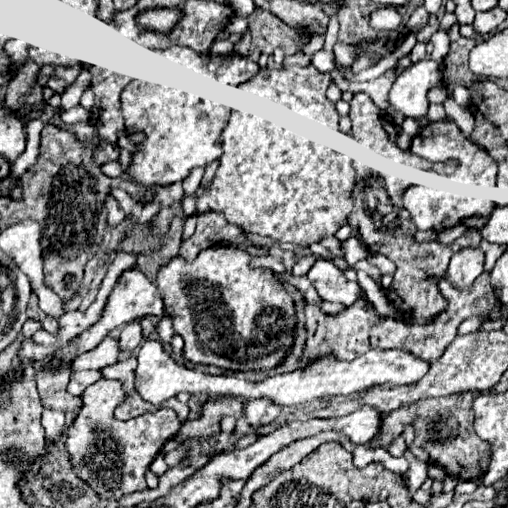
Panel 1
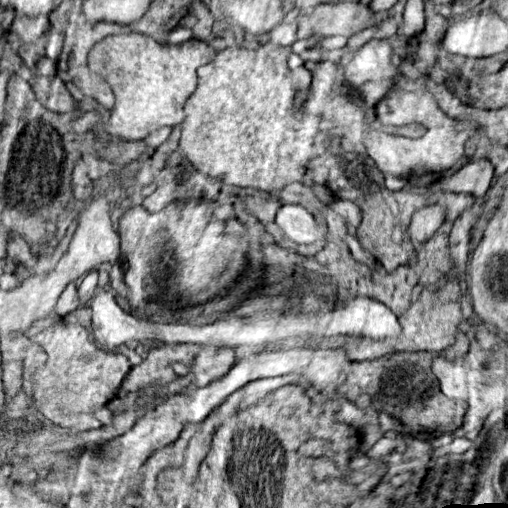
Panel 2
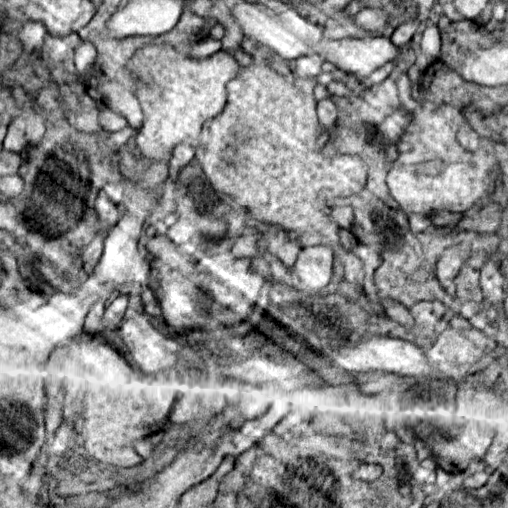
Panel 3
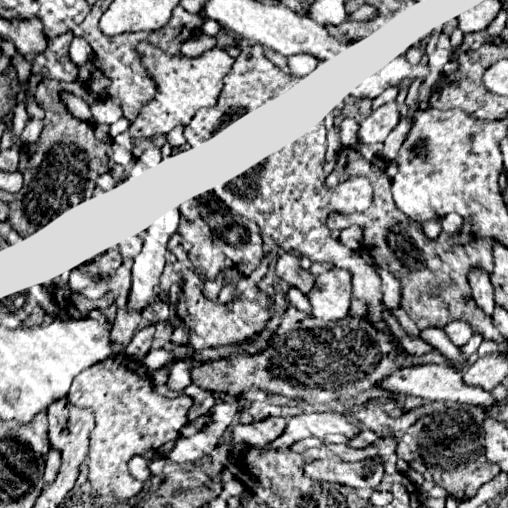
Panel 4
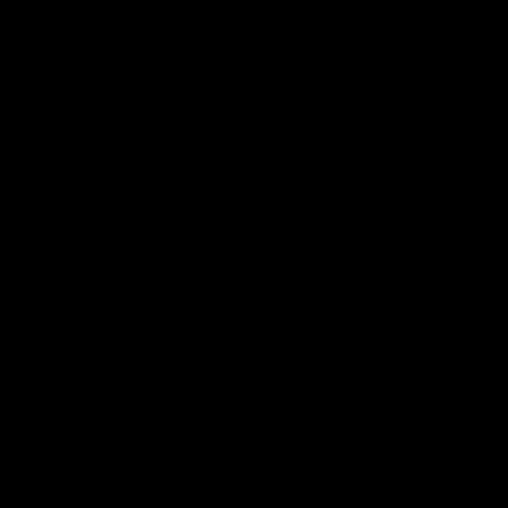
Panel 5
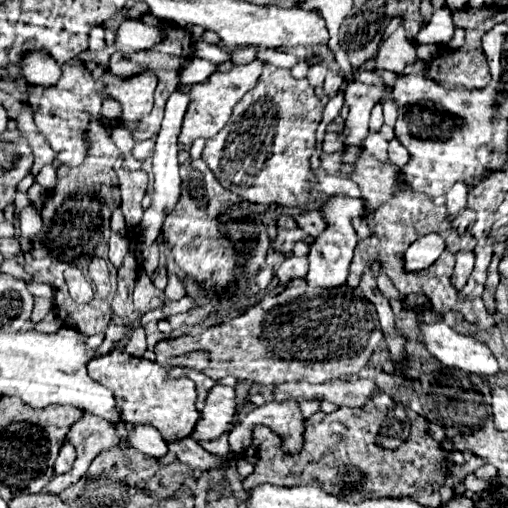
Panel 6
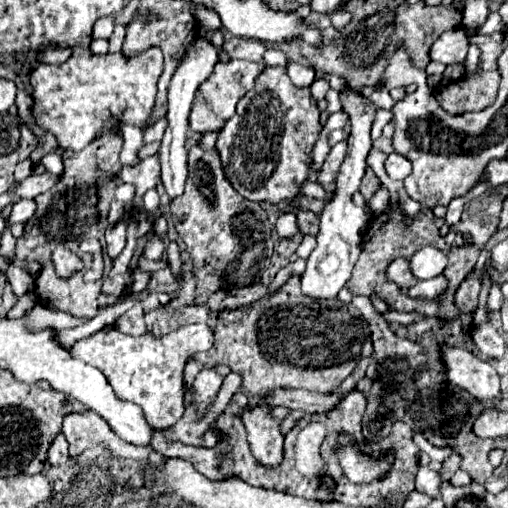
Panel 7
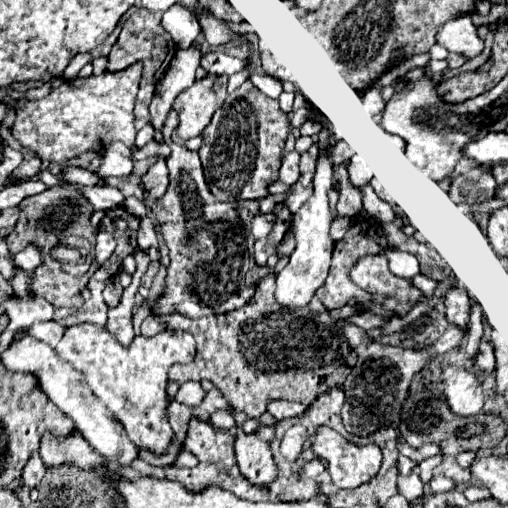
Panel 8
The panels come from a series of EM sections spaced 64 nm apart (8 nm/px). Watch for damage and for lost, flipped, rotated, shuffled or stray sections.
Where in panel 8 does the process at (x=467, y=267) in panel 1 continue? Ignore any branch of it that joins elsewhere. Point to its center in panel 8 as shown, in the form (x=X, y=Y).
(x=458, y=306)

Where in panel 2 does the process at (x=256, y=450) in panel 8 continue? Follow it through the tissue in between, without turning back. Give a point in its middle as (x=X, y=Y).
(x=215, y=362)

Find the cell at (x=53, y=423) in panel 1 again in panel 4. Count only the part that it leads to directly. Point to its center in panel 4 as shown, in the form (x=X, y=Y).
(x=52, y=461)

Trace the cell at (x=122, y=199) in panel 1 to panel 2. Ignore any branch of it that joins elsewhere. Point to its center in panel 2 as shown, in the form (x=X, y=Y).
(x=97, y=169)

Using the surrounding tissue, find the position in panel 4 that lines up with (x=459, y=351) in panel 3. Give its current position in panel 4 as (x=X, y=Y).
(x=494, y=374)

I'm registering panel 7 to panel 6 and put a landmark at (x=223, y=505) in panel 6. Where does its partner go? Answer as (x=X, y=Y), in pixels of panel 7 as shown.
(x=197, y=501)

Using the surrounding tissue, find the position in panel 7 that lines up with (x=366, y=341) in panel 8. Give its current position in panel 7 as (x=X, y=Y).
(x=384, y=335)

